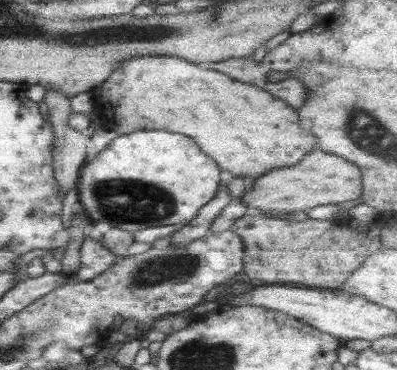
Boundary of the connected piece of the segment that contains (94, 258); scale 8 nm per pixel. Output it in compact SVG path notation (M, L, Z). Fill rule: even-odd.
M85 237L79 248L79 266L72 279L89 280L110 267L114 260L114 254L103 248L99 241Z

